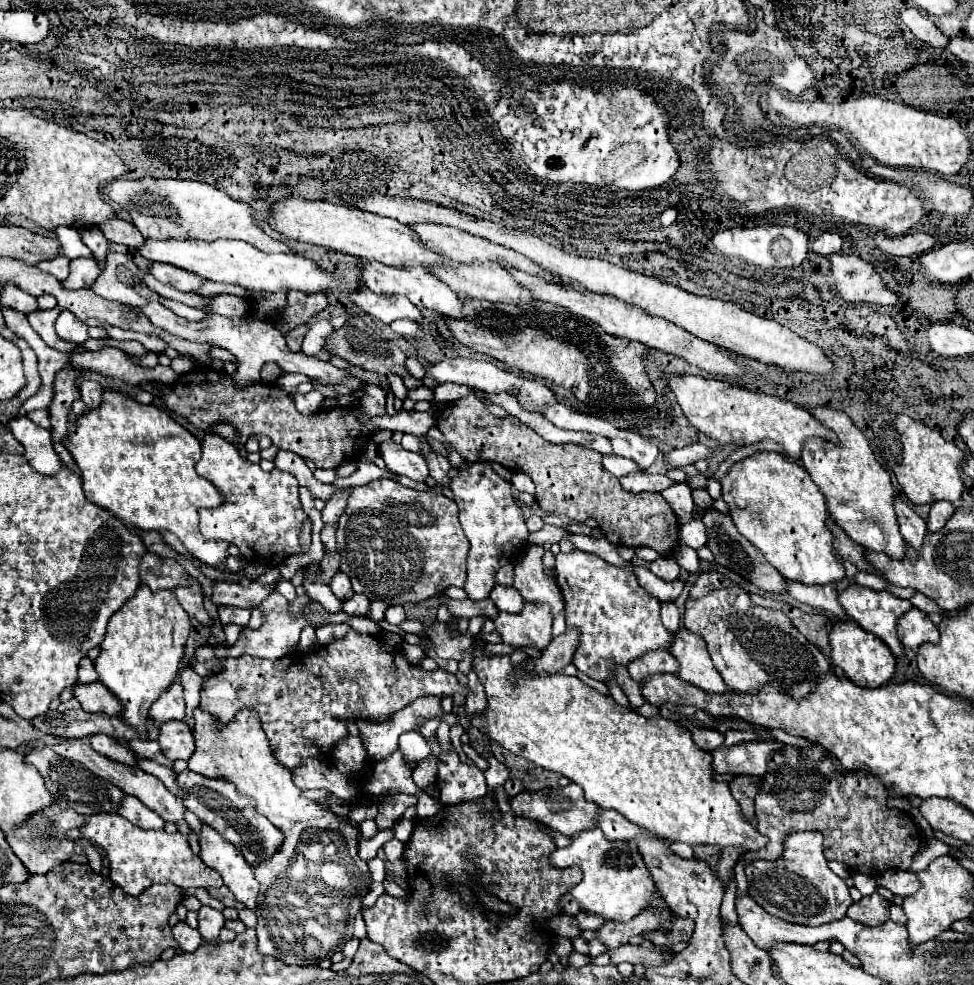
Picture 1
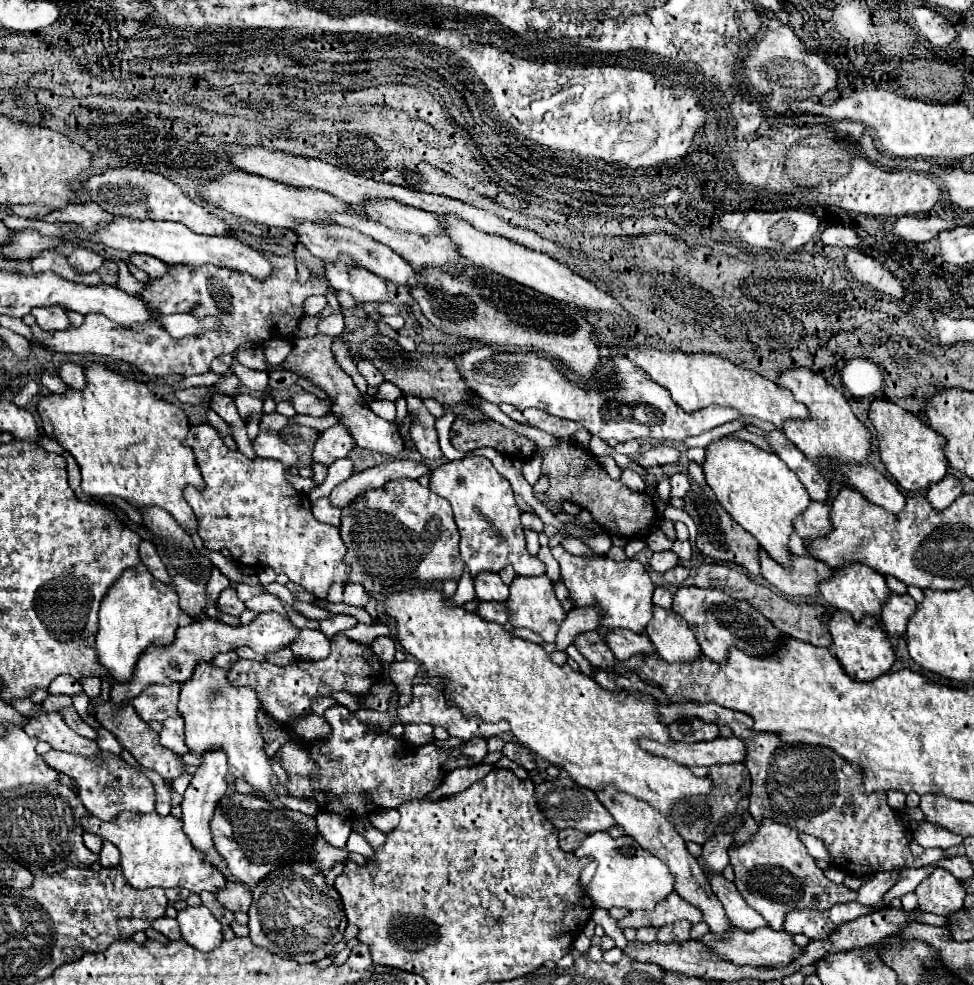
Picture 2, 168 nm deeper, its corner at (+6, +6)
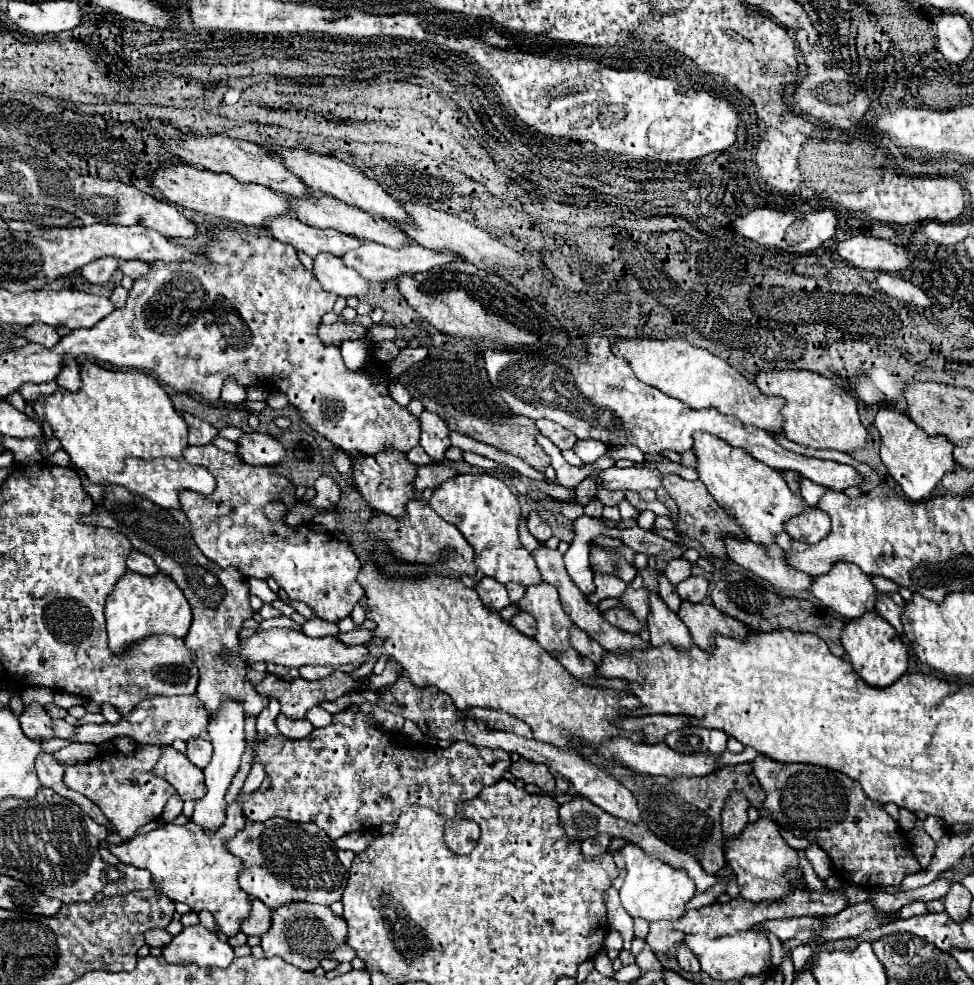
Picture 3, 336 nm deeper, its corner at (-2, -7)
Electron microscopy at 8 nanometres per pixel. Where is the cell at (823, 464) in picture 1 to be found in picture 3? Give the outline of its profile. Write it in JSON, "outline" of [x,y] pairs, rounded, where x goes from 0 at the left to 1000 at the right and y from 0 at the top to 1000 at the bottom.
{"outline":[[[784,377],[776,383],[776,391],[784,401],[803,401],[809,411],[805,413],[805,442],[825,454],[834,456],[858,456],[875,460],[889,452],[891,436],[883,429],[879,405],[852,385],[840,379],[797,379]]]}

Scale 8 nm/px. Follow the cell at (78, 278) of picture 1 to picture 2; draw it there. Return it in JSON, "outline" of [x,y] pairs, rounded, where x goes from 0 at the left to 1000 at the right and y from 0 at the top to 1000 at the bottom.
{"outline":[[[78,252],[72,260],[70,260],[70,268],[80,274],[80,276],[99,276],[105,270],[107,262],[94,254],[88,252]]]}

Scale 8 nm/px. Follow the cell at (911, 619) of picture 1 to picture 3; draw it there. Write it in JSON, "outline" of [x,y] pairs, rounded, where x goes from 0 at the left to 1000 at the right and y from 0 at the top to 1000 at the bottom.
{"outline":[[[901,602],[899,608],[899,622],[903,626],[908,626],[918,639],[920,643],[926,643],[926,622],[930,620],[930,610],[926,608],[926,604],[922,602]]]}

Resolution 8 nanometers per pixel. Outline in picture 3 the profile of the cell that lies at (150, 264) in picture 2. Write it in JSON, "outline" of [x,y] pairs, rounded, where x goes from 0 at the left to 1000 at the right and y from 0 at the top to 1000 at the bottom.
{"outline":[[[123,265],[123,275],[136,283],[144,283],[152,277],[154,269],[148,265]]]}

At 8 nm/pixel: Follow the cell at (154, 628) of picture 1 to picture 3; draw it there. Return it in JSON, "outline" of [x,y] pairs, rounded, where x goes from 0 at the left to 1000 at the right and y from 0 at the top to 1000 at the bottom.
{"outline":[[[131,580],[119,592],[117,600],[109,608],[109,639],[111,639],[111,657],[113,663],[123,665],[133,659],[140,651],[146,651],[156,645],[179,645],[191,647],[195,639],[197,622],[189,602],[175,590],[175,586],[162,582],[158,586],[148,586]]]}

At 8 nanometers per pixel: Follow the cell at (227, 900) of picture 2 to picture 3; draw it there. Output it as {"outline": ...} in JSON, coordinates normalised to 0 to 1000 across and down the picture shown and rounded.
{"outline":[[[259,913],[259,919],[257,919],[257,929],[248,935],[248,947],[253,949],[269,949],[271,945],[275,945],[277,941],[277,935],[279,935],[279,929],[277,929],[277,923],[265,915],[265,913]]]}

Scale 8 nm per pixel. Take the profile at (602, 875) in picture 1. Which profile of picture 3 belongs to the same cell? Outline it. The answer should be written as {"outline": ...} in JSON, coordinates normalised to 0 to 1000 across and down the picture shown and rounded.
{"outline":[[[641,858],[639,862],[641,874],[643,874],[643,890],[637,903],[637,915],[639,921],[645,925],[647,931],[657,931],[663,935],[694,935],[700,927],[704,917],[715,909],[715,901],[713,896],[704,890],[702,884],[696,884],[688,878],[684,878],[678,872],[669,872],[665,870],[655,858]]]}

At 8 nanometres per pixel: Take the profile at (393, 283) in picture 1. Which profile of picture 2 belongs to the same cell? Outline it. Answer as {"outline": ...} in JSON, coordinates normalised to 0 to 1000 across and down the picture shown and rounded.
{"outline":[[[308,225],[308,229],[302,234],[306,244],[326,262],[331,264],[345,264],[345,260],[349,256],[355,256],[357,260],[361,260],[366,264],[366,268],[378,272],[380,276],[384,276],[386,280],[394,282],[394,284],[400,284],[405,288],[413,288],[413,290],[423,290],[427,288],[427,276],[421,268],[417,268],[407,256],[398,254],[394,248],[382,244],[380,240],[368,236],[368,234],[359,234],[359,231],[353,231],[353,229],[329,229],[329,225]]]}

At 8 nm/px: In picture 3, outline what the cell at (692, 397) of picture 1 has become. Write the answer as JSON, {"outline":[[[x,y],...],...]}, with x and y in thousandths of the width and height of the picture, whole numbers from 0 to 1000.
{"outline":[[[637,344],[628,356],[649,371],[657,387],[702,407],[708,415],[737,415],[743,421],[760,425],[764,431],[780,434],[789,440],[803,440],[805,436],[805,403],[782,401],[762,379],[725,354],[706,350],[704,346]]]}

